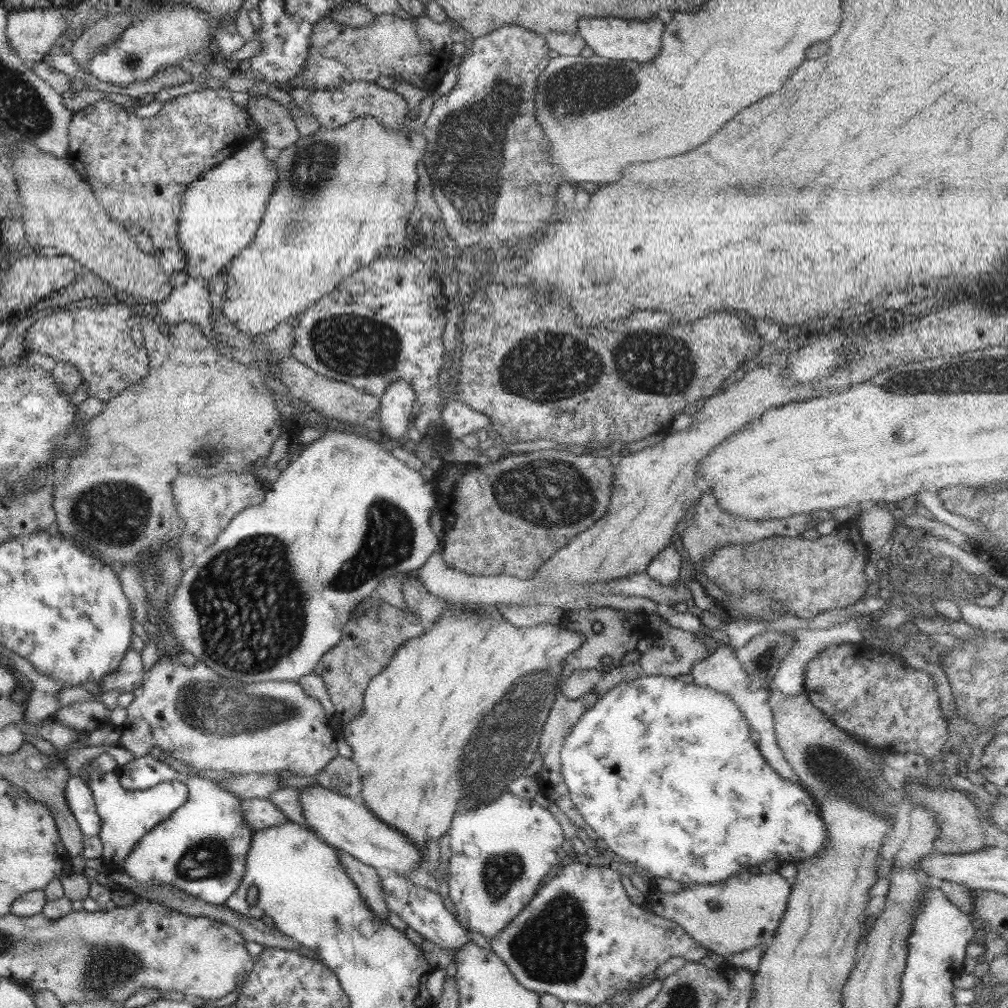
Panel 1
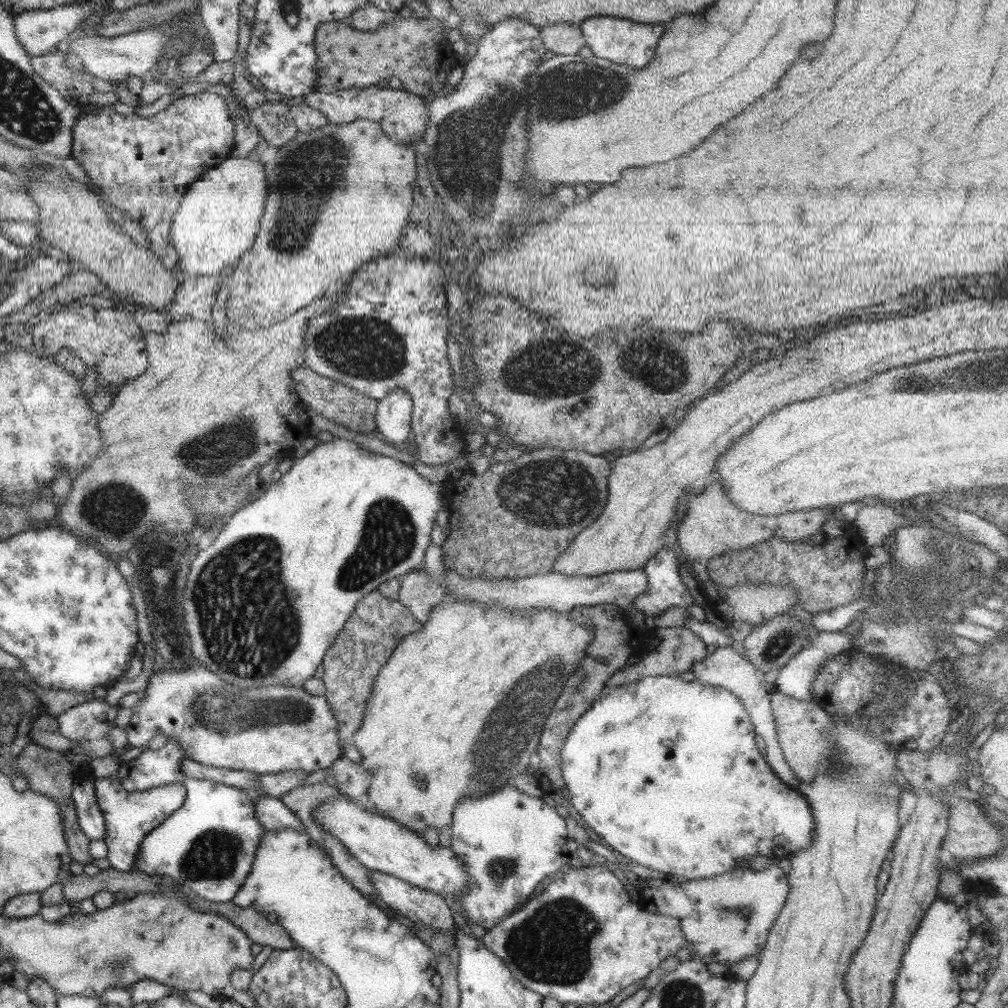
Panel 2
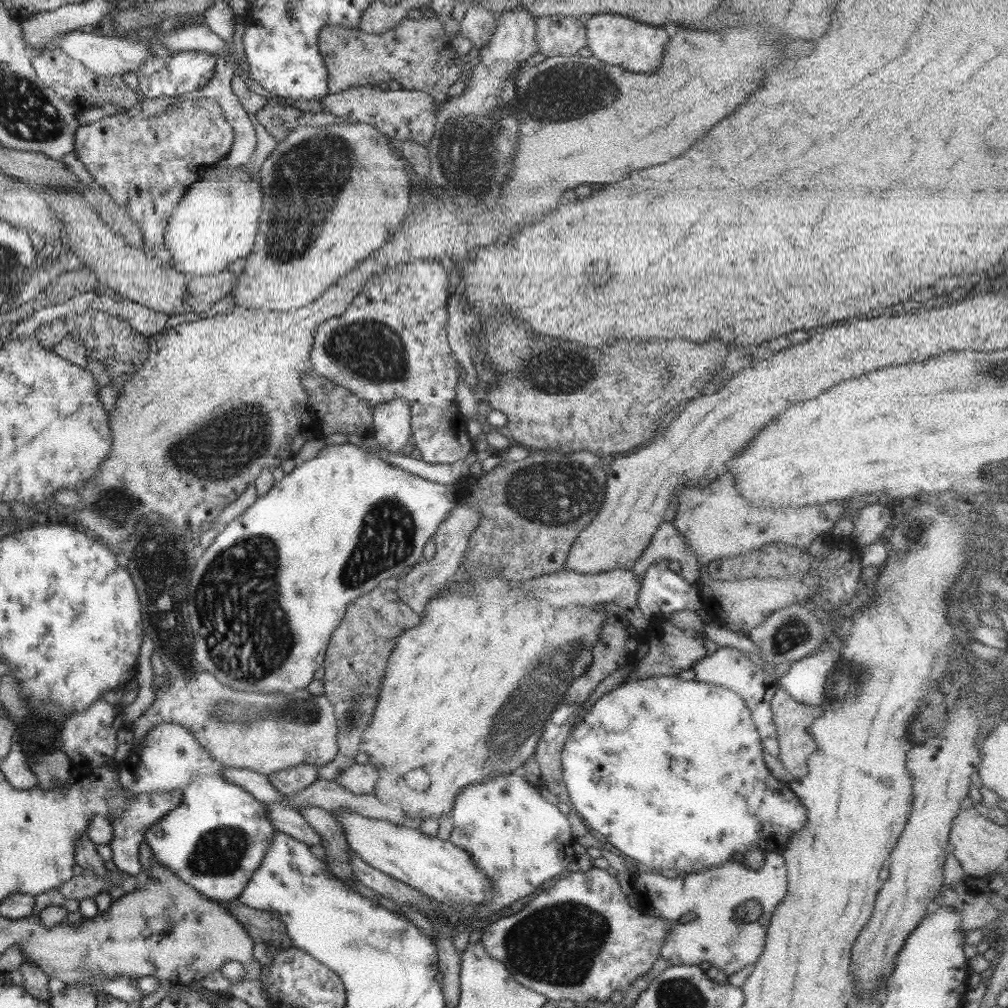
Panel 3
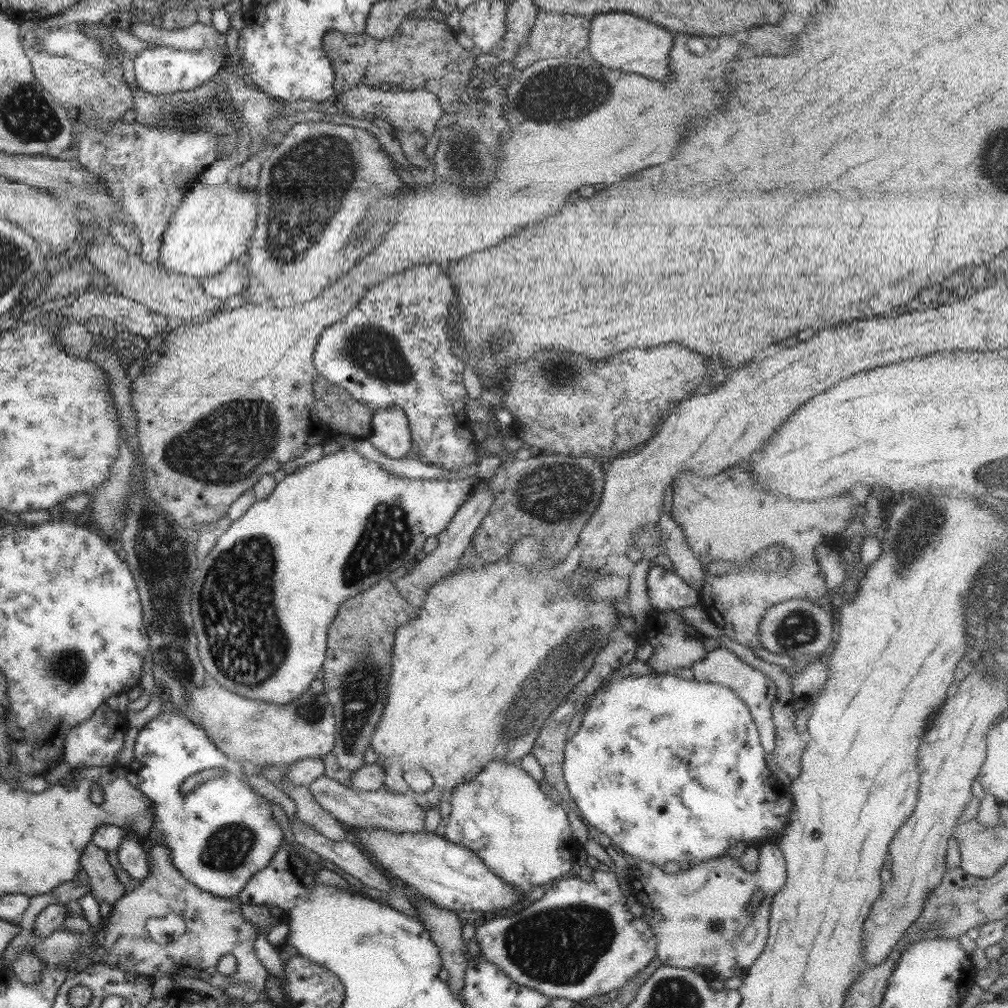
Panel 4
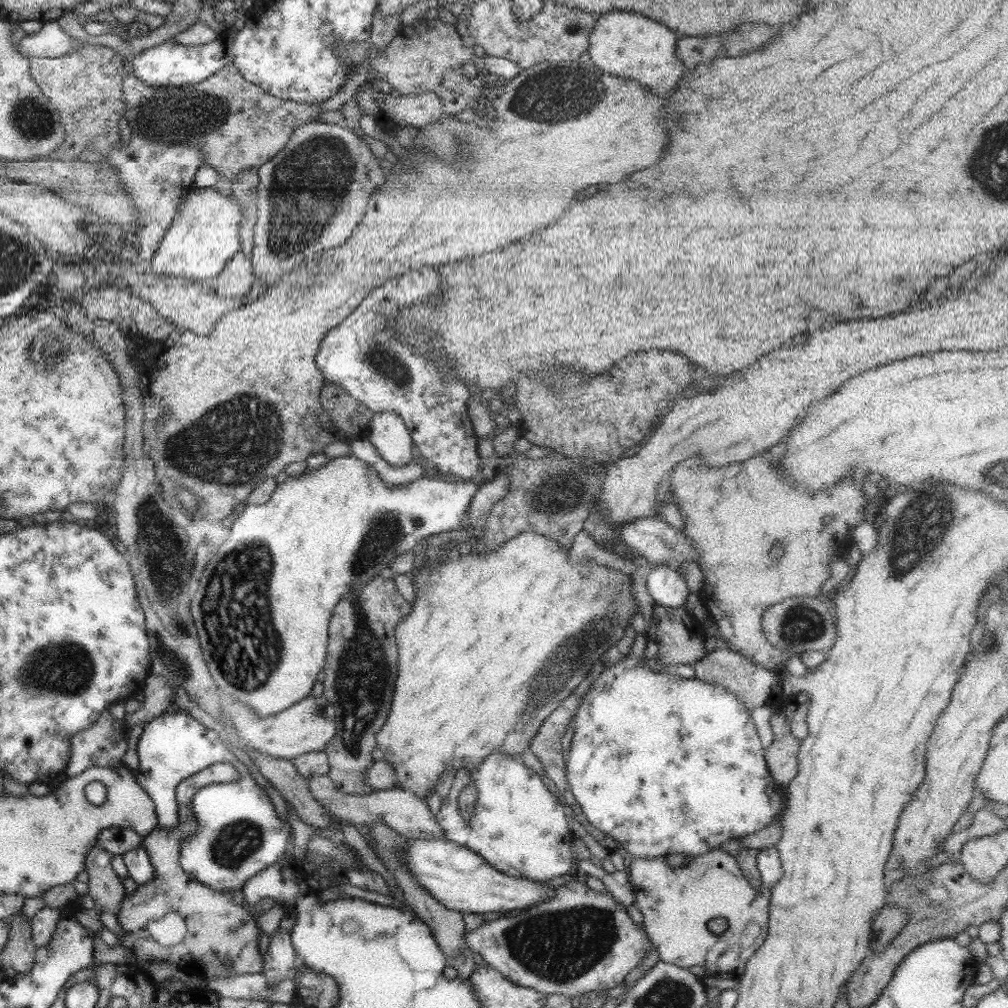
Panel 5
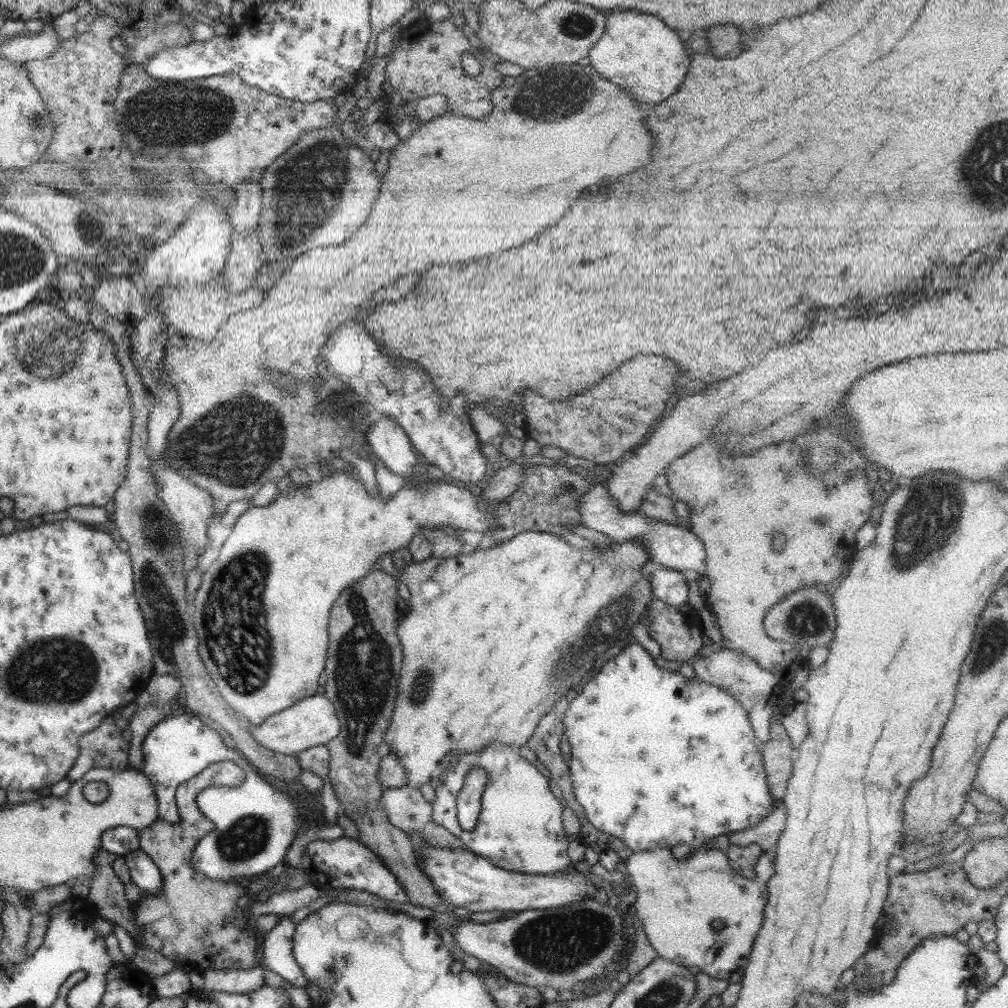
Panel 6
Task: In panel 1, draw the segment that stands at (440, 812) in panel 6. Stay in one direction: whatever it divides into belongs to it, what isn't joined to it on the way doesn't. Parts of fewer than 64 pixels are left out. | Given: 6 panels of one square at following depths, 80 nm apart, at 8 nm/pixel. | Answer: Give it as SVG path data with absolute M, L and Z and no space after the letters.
M510 792L482 807L463 810L451 822L447 833L450 835L451 856L449 861L449 897L454 902L456 917L468 933L480 933L486 941L500 935L506 925L534 898L540 880L560 864L558 851L562 848L564 834L552 813L532 800L522 799Z

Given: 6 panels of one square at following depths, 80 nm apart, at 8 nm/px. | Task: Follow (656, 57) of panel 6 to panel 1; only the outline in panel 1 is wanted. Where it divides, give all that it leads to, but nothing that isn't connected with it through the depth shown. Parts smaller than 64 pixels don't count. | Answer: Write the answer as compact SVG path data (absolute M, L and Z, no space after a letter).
M580 17L578 32L596 55L612 60L633 60L637 63L651 61L661 51L662 22L660 18L648 20L618 19L604 17Z

